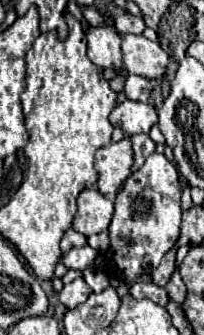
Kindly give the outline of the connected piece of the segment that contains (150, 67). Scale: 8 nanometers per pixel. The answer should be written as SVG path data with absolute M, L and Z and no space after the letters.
M123 35L121 39L123 65L129 73L147 79L159 79L165 73L169 55L159 47L159 43L153 43L143 35Z

